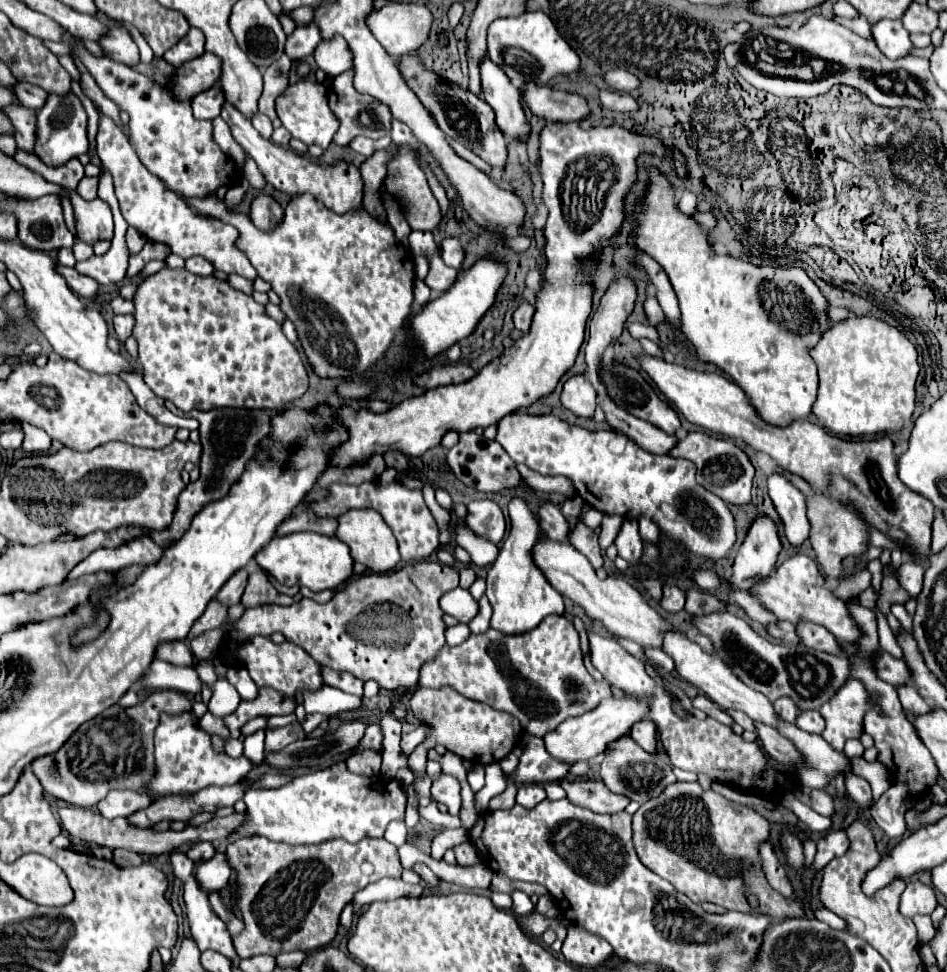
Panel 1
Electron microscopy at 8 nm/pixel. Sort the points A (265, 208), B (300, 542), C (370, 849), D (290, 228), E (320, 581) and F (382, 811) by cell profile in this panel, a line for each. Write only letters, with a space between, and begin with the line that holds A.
A
B E
C
D
F

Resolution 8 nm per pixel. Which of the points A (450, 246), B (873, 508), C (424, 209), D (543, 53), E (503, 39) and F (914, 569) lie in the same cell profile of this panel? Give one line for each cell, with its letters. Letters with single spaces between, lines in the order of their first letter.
A
B
C
D E
F

